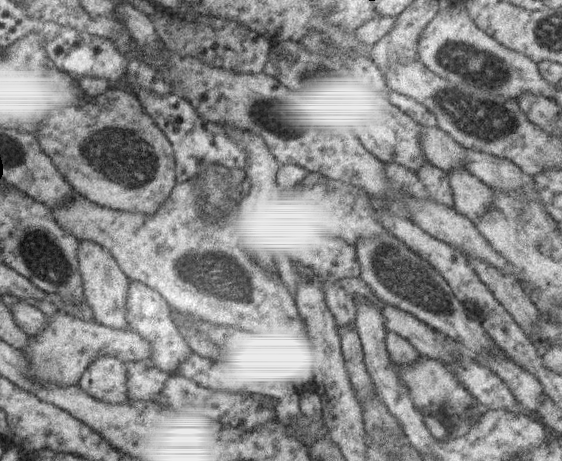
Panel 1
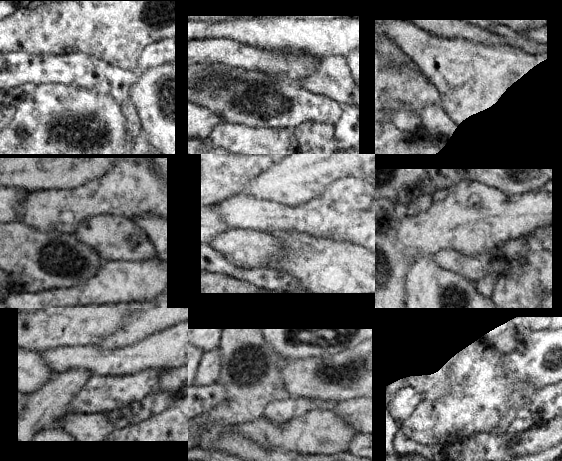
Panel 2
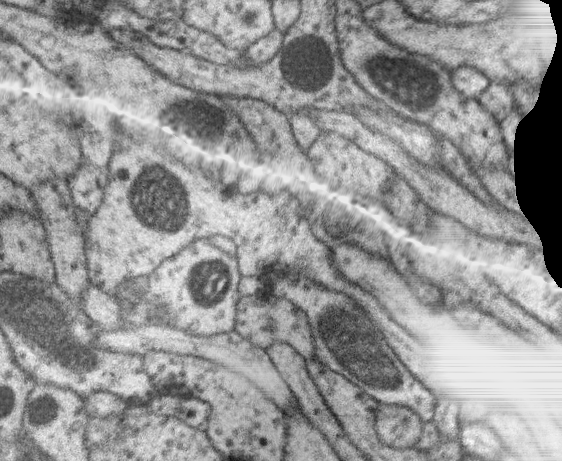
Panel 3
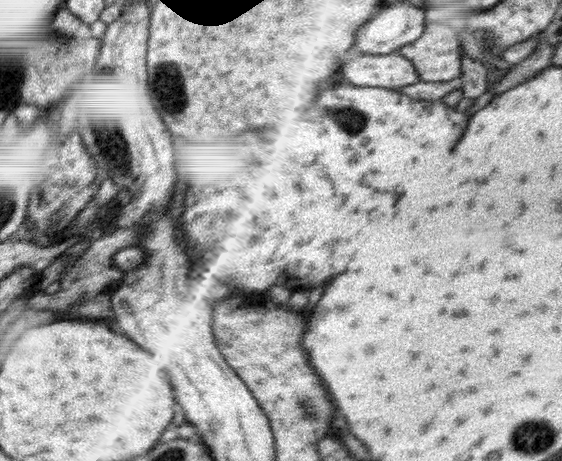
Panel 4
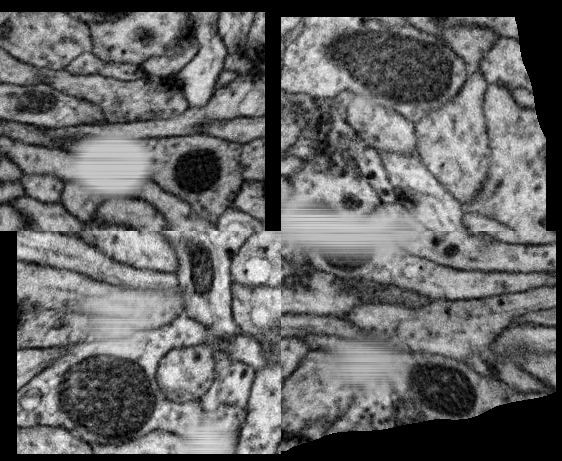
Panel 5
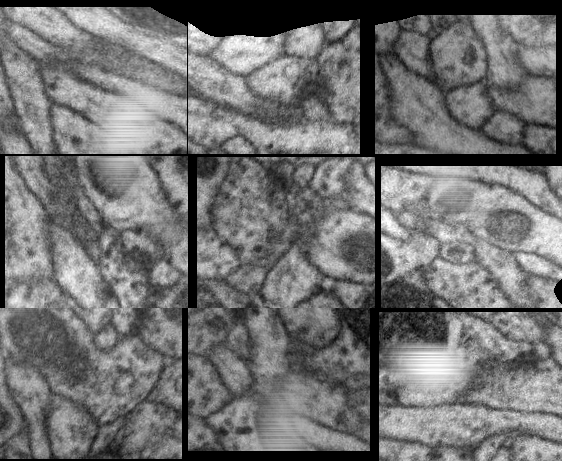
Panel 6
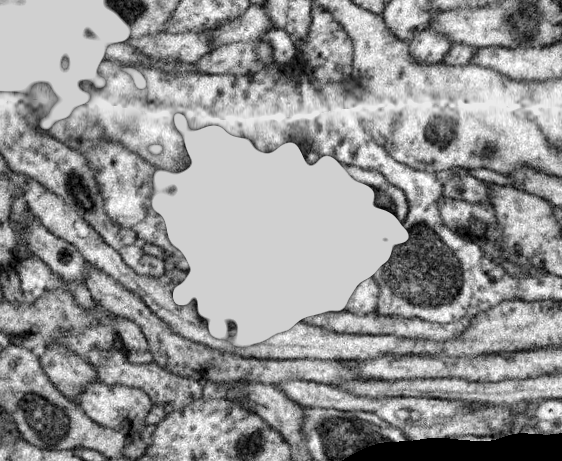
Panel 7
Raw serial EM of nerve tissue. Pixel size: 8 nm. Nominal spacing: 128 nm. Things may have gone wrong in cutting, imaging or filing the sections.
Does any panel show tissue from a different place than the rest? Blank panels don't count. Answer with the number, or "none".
4

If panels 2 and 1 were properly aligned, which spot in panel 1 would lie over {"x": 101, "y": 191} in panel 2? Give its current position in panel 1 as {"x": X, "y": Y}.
{"x": 110, "y": 220}

